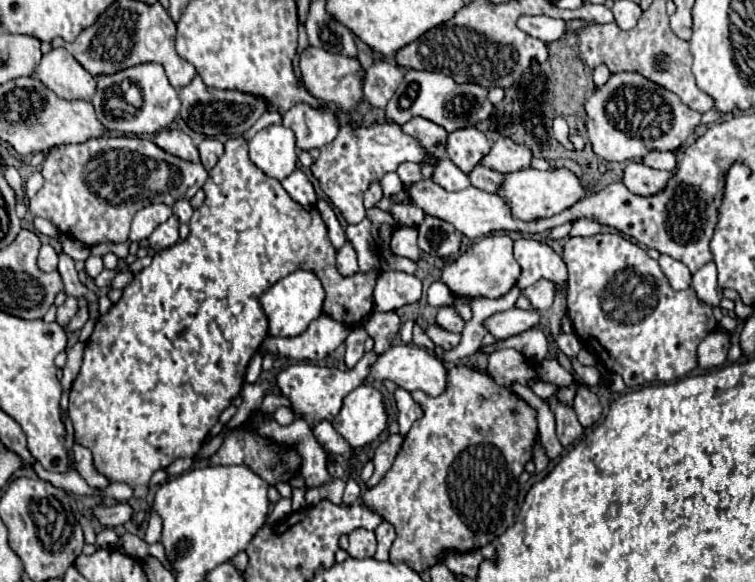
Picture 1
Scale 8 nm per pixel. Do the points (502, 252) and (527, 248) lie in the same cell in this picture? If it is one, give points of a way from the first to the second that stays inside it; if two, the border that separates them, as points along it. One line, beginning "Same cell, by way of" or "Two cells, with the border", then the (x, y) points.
Two cells, with the border (513, 242), (513, 254), (516, 258), (516, 261), (520, 264), (521, 267), (521, 275), (518, 279), (517, 286)

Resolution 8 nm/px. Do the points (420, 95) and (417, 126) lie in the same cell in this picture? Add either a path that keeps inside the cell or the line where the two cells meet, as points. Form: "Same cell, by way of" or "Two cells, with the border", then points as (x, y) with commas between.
Two cells, with the border (401, 126), (406, 121), (412, 119), (412, 117), (418, 116), (441, 125), (449, 134)

